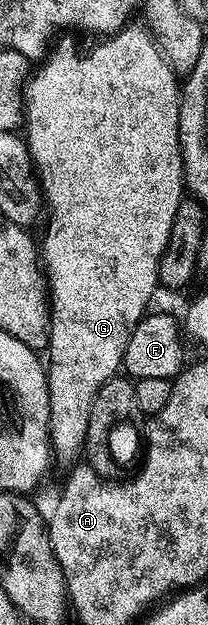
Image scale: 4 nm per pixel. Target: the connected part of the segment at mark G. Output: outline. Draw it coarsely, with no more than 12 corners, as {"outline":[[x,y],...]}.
{"outline":[[143,25],[22,90],[52,447],[158,290],[182,86]]}

